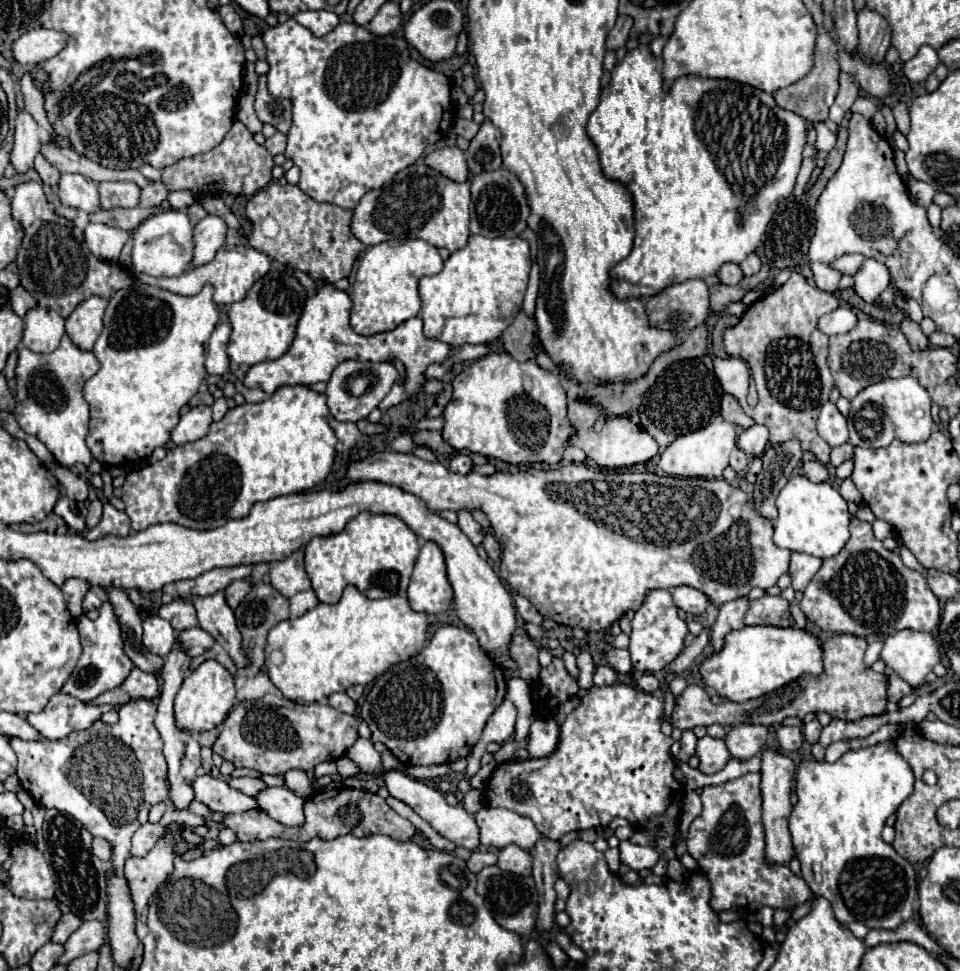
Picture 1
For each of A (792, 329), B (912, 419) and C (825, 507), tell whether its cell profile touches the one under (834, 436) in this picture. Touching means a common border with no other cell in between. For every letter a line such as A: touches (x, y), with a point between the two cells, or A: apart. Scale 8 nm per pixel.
A: touches (816, 426)
B: touches (847, 429)
C: apart

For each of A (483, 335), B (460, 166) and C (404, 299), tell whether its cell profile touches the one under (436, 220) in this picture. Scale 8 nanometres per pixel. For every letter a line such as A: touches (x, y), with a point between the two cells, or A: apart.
A: touches (462, 247)
B: touches (441, 173)
C: touches (406, 239)

